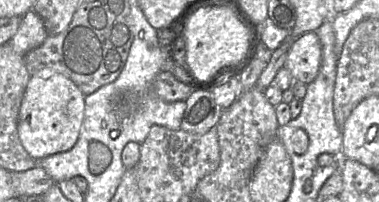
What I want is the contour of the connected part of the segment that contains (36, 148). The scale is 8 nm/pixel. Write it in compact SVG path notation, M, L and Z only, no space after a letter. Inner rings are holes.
M37 73L30 77L21 101L17 131L31 158L42 158L69 151L76 144L84 119L85 95L60 73Z

